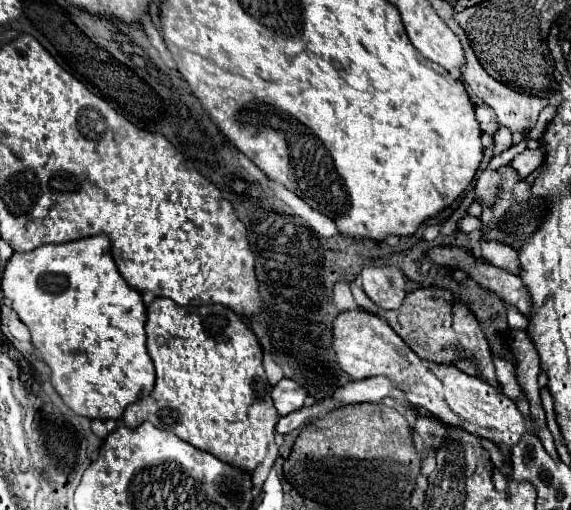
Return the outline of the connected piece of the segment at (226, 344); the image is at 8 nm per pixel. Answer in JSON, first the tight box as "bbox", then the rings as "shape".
{"bbox":[122,298,278,490],"shape":[[[156,298],[148,306],[146,334],[148,352],[156,366],[156,386],[150,396],[126,408],[122,422],[128,428],[136,428],[140,422],[148,420],[160,430],[170,430],[198,450],[206,450],[218,460],[248,472],[252,486],[260,490],[278,456],[278,446],[274,442],[278,412],[274,412],[274,402],[270,400],[272,386],[262,366],[258,338],[240,316],[224,306],[178,306],[170,298]]]}

